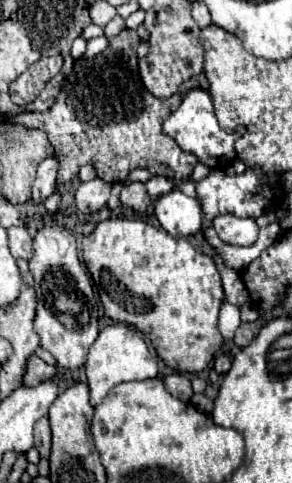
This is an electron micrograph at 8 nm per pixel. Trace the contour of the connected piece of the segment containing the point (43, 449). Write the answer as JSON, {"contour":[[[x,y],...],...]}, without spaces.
{"contour":[[[40,418],[34,426],[34,440],[36,440],[36,448],[40,452],[40,456],[48,458],[50,454],[50,426],[48,426],[48,418]]]}

